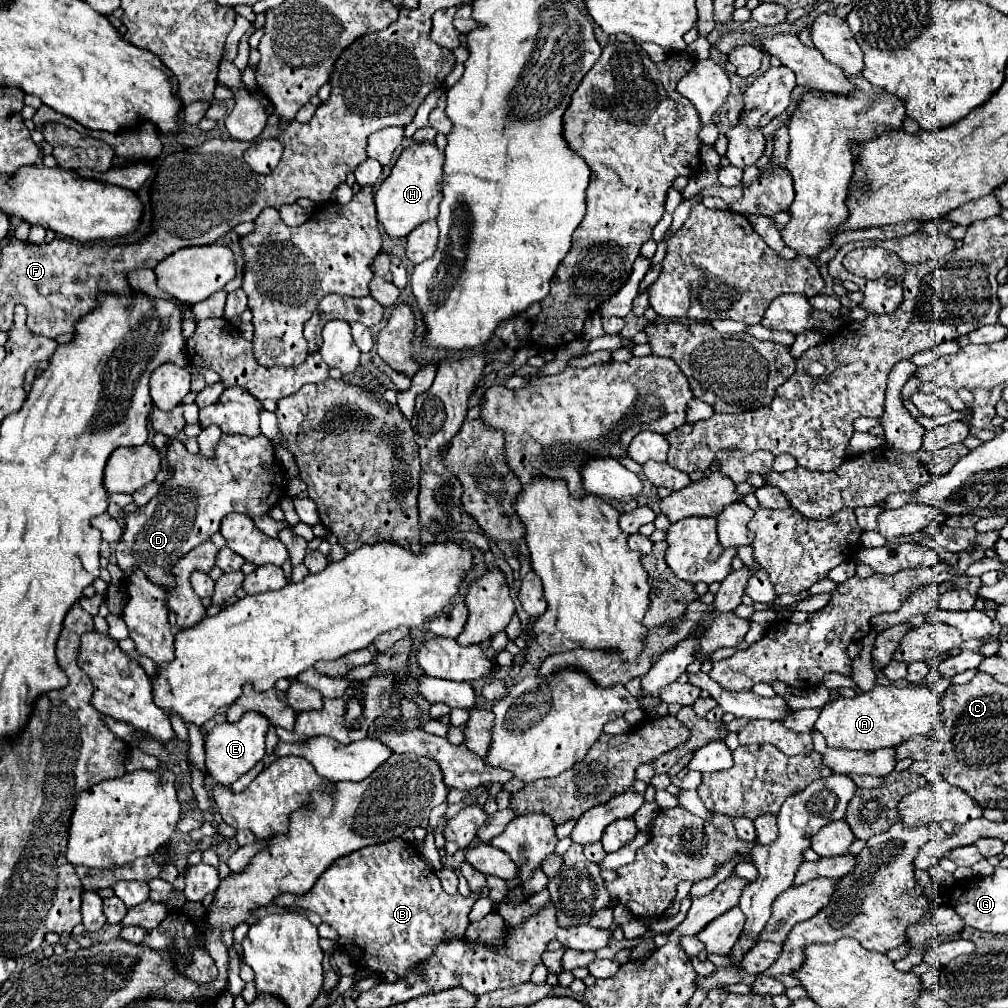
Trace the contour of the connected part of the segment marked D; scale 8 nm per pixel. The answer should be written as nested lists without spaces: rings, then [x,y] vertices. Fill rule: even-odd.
[[[239,434],[221,436],[215,454],[217,458],[211,462],[201,454],[189,454],[181,440],[169,444],[167,460],[175,468],[173,478],[161,484],[157,496],[147,506],[125,516],[123,538],[115,548],[117,564],[127,580],[131,570],[139,568],[163,588],[173,588],[171,564],[219,532],[223,516],[239,512],[255,518],[267,514],[285,496],[285,472],[279,468],[273,446],[263,434],[255,438]]]

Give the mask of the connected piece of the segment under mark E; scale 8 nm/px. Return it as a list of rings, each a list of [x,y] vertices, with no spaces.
[[[247,712],[239,722],[217,724],[205,738],[205,766],[209,774],[225,786],[231,786],[243,774],[247,774],[257,762],[265,758],[265,736],[269,730],[269,720],[259,712]]]

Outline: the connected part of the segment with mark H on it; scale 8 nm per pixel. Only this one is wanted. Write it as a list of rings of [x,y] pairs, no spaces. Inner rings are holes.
[[[413,144],[403,150],[391,174],[383,180],[383,184],[375,192],[377,220],[389,238],[393,240],[405,238],[413,228],[437,216],[437,208],[441,204],[443,162],[445,162],[443,152],[439,152],[437,146],[433,144]]]

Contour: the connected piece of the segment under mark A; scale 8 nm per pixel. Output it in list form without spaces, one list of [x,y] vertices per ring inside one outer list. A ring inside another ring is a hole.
[[[875,686],[869,692],[861,692],[853,698],[839,696],[833,702],[825,704],[815,730],[825,736],[829,748],[843,750],[877,750],[877,748],[895,748],[909,740],[915,734],[927,734],[939,714],[943,712],[943,698],[931,688],[913,688],[913,686]]]

